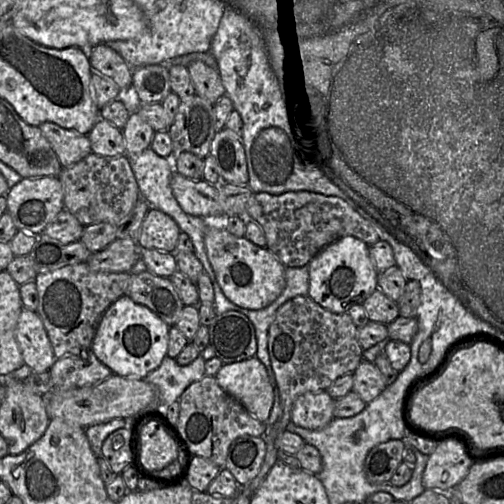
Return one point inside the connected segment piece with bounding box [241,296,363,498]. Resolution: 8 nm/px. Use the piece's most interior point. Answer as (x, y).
(309, 347)

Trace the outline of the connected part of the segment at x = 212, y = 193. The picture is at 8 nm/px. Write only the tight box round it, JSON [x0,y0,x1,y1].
[171,172,222,217]

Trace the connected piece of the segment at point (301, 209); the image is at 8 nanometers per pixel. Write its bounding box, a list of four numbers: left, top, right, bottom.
[246,191,379,267]

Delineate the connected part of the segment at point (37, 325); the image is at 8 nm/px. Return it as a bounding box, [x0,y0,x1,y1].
[16,309,56,373]

